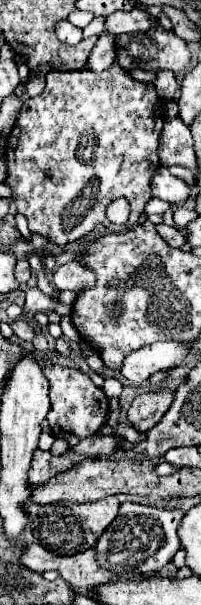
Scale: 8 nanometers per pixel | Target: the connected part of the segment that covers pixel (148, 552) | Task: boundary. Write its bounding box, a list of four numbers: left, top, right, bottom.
[95,501,185,577]

